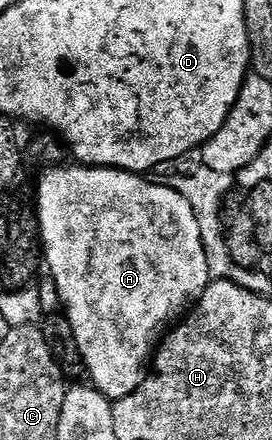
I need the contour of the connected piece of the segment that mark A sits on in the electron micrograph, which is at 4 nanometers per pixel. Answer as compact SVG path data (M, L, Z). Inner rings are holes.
M78 163L44 169L47 170L39 177L39 186L35 189L35 206L33 206L35 220L39 223L41 253L45 258L46 268L47 265L51 268L55 289L59 292L64 307L67 308L64 309L65 315L73 327L73 335L77 335L77 347L80 355L83 356L86 376L90 384L100 389L114 403L125 399L125 395L137 391L137 387L149 372L149 358L152 356L153 347L158 346L168 326L198 302L199 296L206 291L213 280L207 262L207 252L201 243L201 227L197 223L197 215L193 215L193 207L189 207L189 199L185 199L185 195L181 195L176 189L170 189L165 183L156 183L146 176L127 173L123 169L100 169Z

